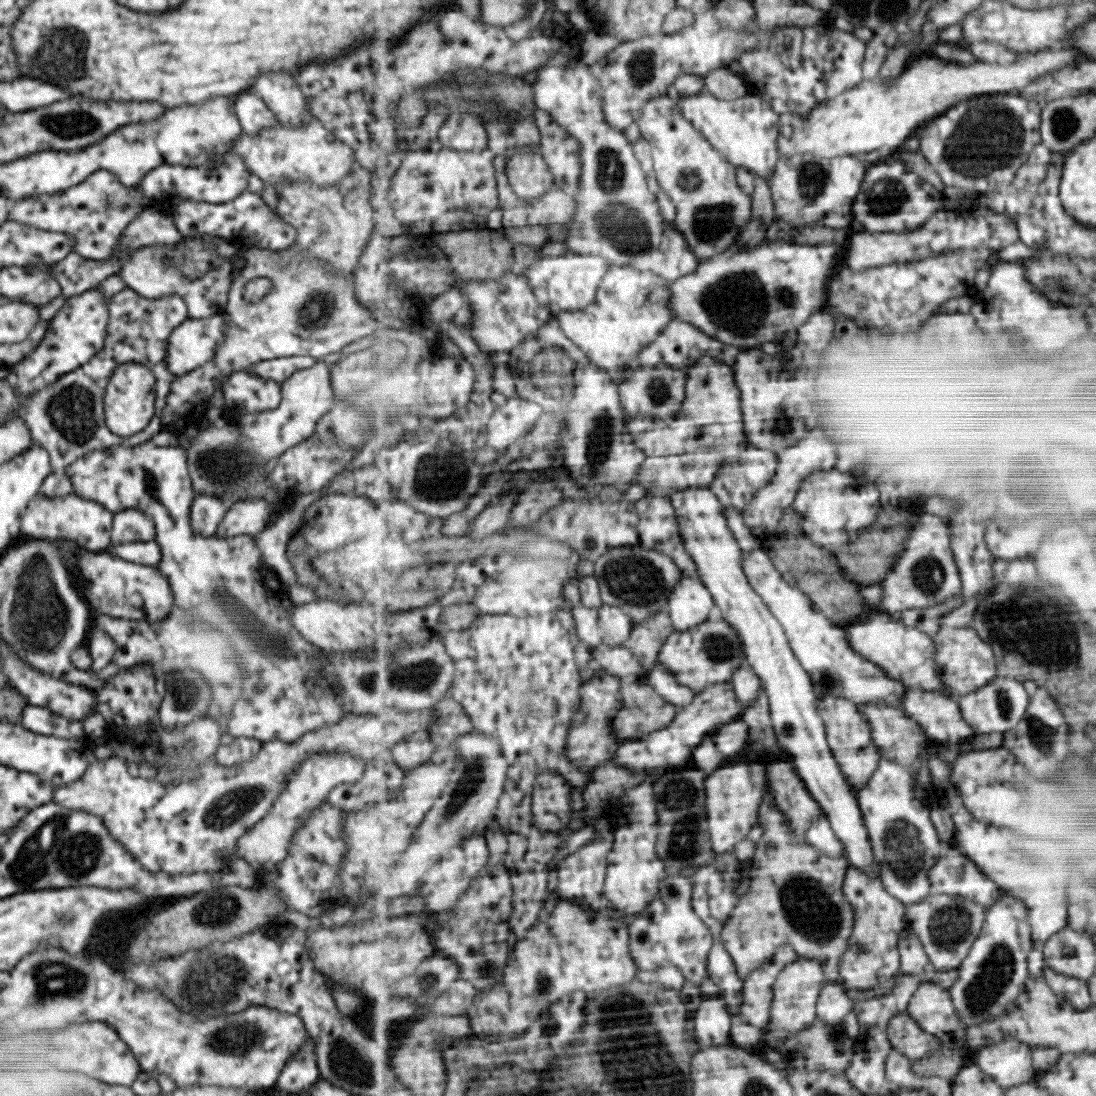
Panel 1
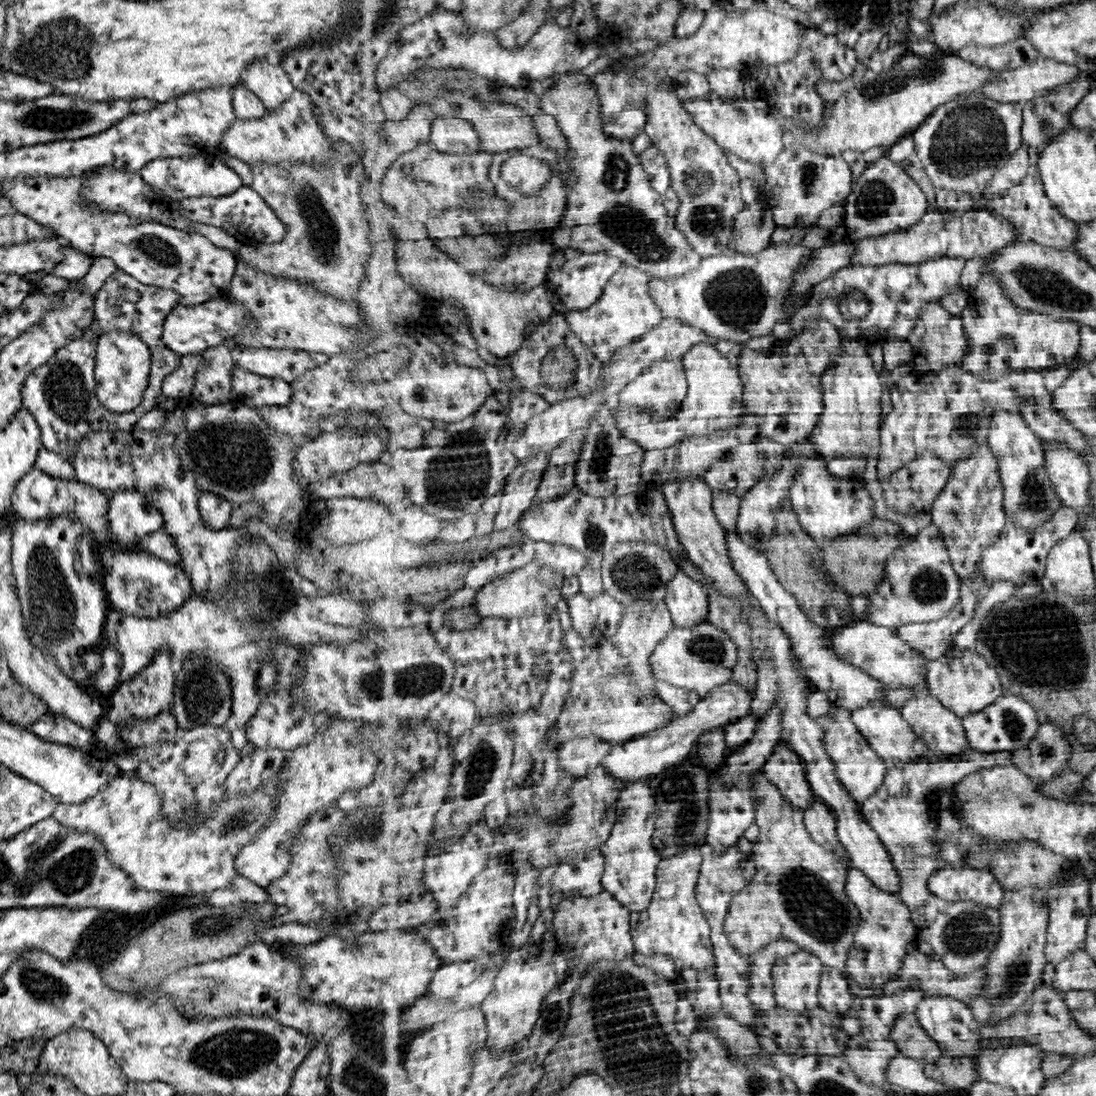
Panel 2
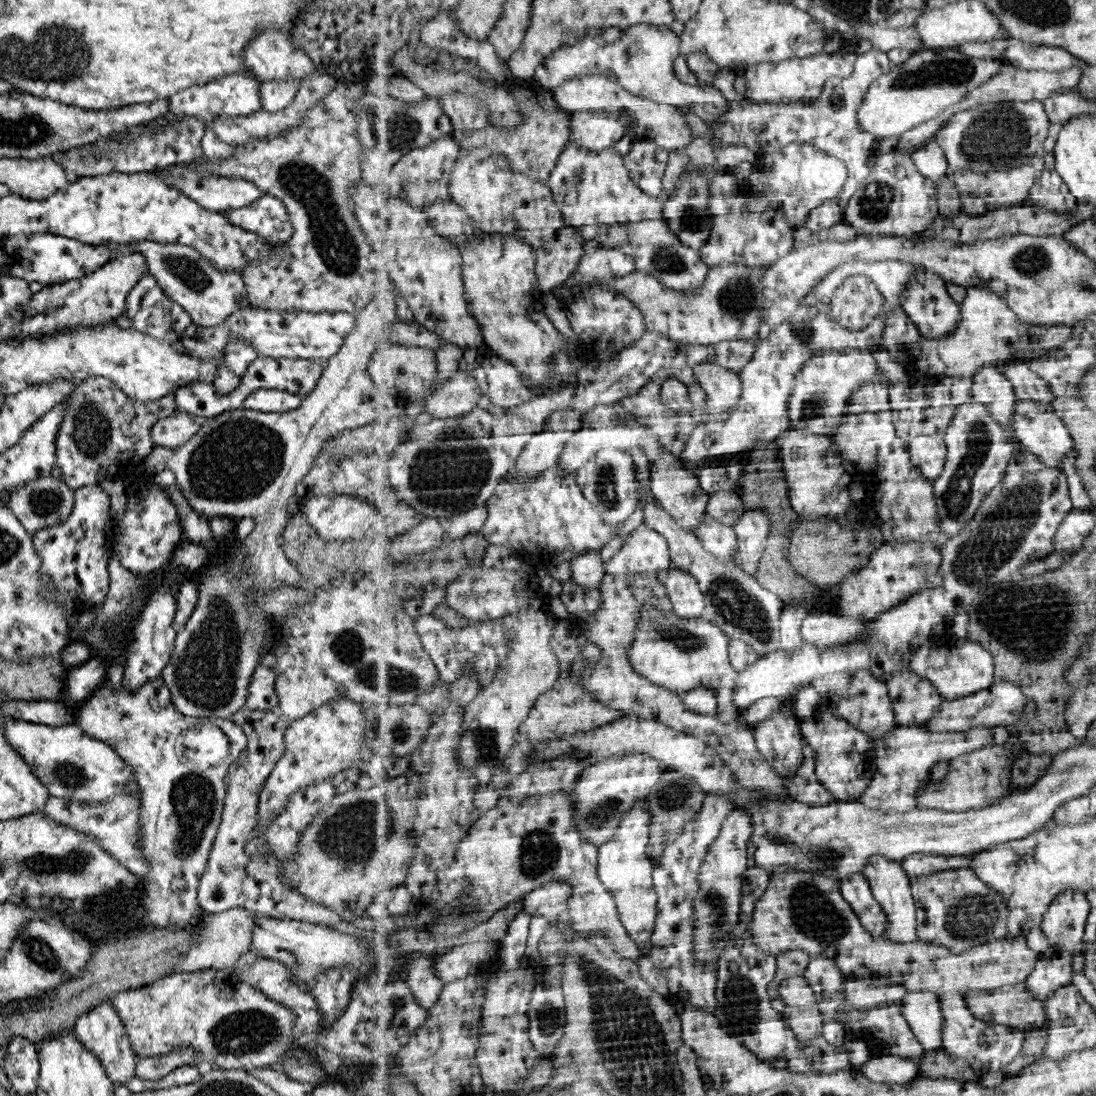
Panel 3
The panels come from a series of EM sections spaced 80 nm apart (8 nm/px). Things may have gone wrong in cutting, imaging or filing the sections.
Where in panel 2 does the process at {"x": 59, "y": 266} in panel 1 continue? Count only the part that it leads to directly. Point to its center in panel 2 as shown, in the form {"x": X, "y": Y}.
{"x": 74, "y": 266}

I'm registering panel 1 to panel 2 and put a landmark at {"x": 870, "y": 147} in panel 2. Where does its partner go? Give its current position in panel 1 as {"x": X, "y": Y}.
{"x": 879, "y": 145}

